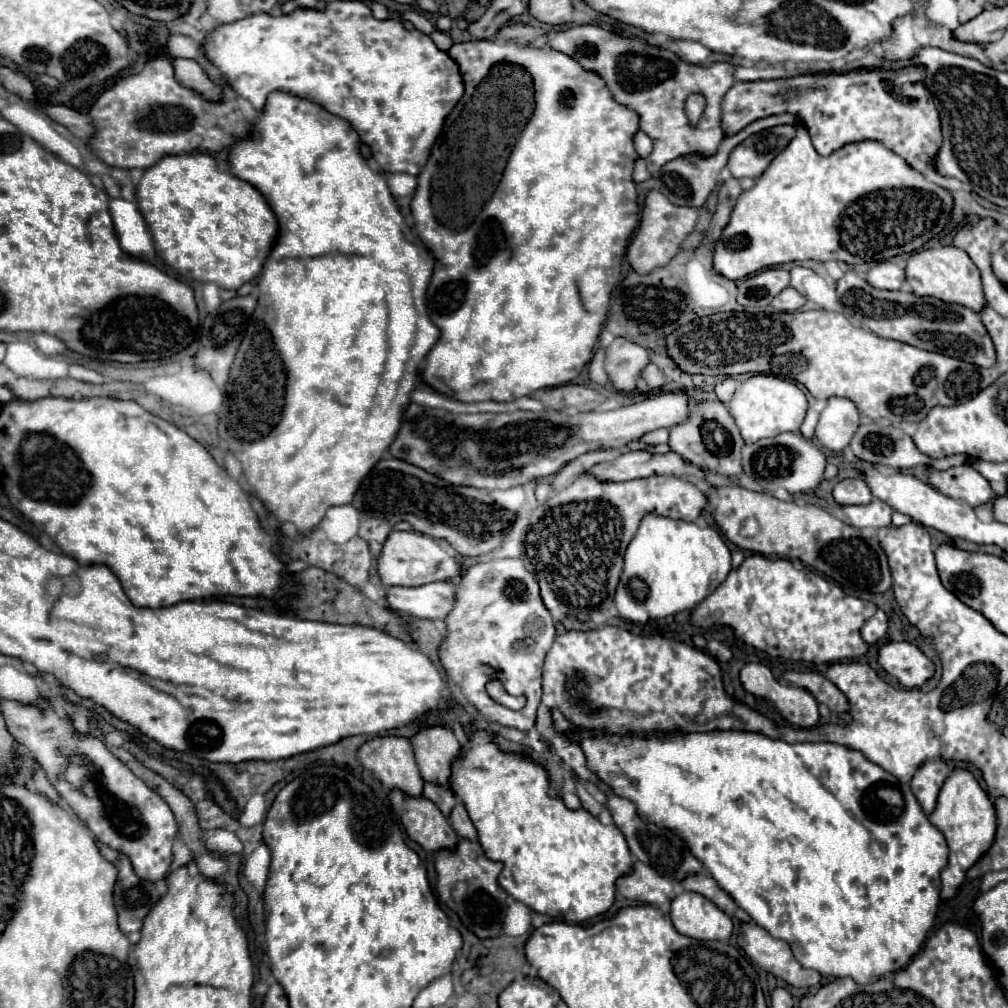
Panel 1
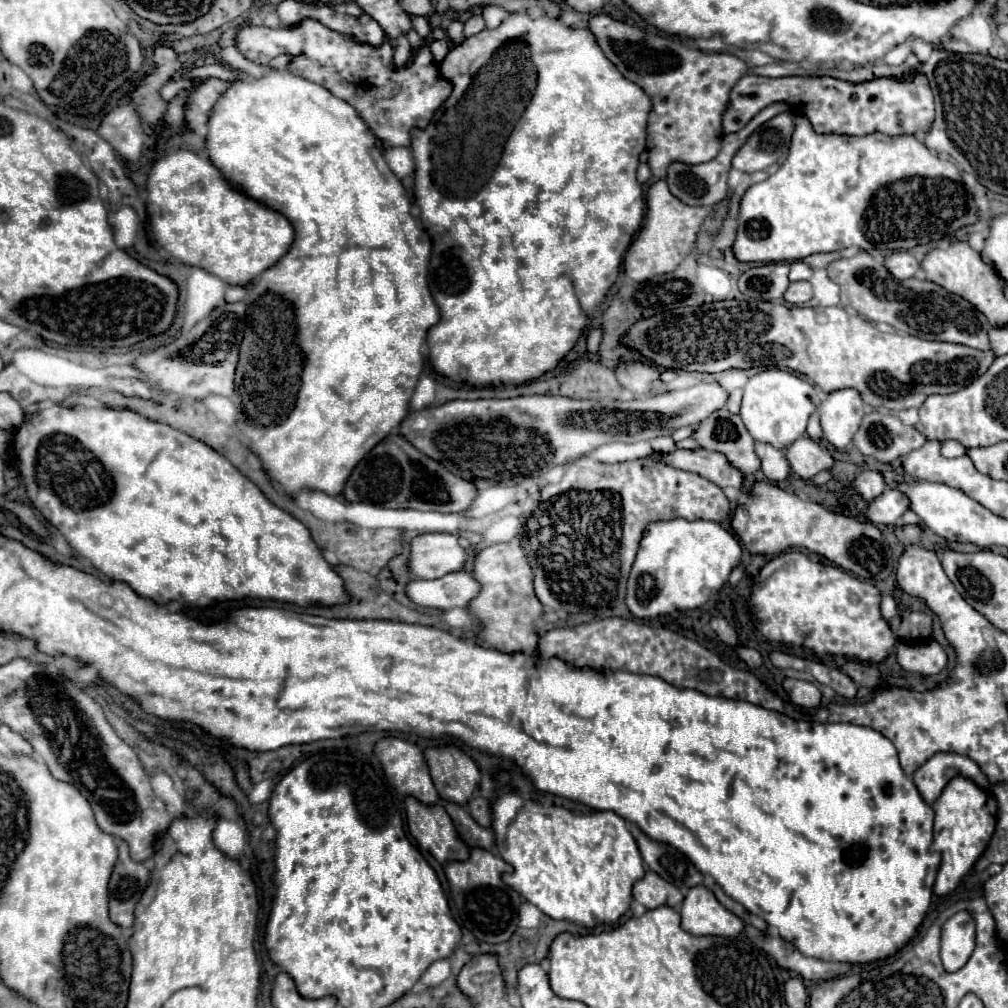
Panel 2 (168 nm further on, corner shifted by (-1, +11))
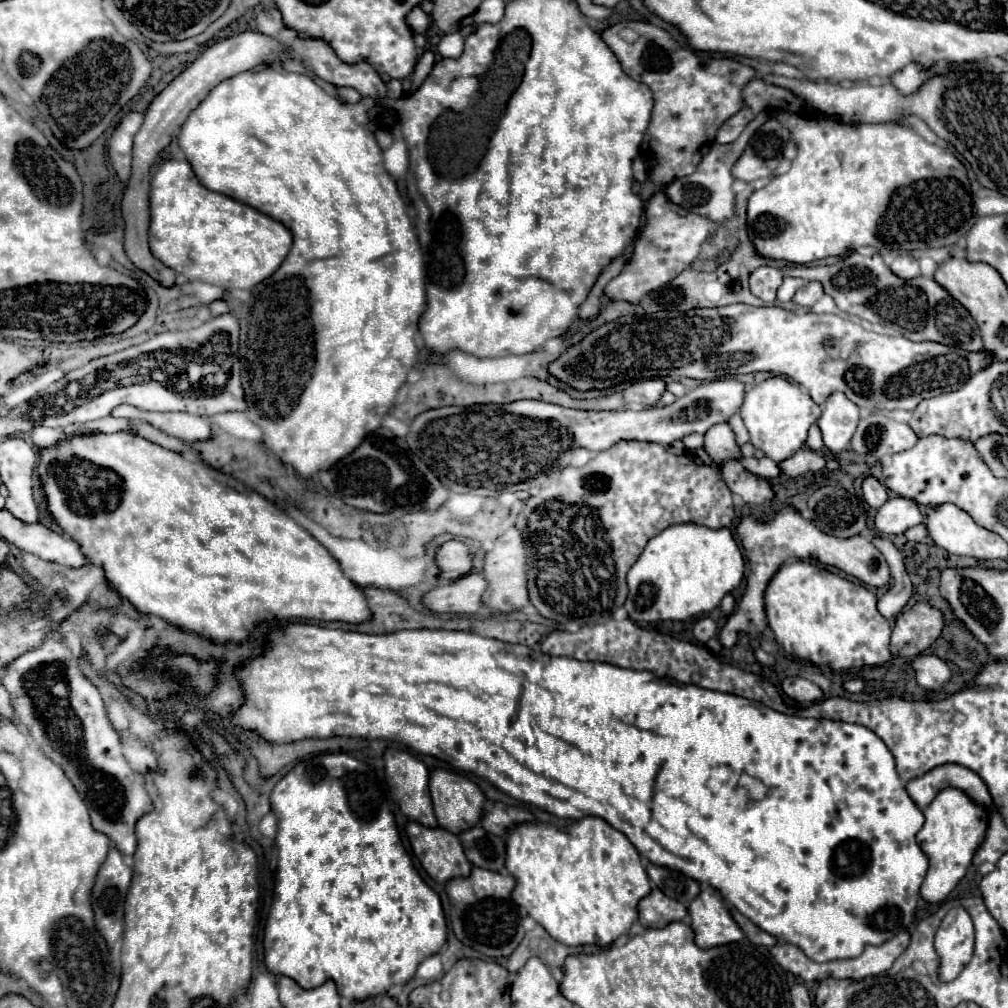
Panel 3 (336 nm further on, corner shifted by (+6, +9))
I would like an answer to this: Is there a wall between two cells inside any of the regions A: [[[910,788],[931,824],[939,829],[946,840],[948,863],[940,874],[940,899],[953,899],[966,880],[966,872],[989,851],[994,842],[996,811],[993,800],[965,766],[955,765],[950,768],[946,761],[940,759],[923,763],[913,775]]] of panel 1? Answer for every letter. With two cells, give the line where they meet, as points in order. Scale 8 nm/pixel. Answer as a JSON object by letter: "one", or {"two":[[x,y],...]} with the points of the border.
{"A":{"two":[[953,768],[942,783],[934,808],[929,815]]}}

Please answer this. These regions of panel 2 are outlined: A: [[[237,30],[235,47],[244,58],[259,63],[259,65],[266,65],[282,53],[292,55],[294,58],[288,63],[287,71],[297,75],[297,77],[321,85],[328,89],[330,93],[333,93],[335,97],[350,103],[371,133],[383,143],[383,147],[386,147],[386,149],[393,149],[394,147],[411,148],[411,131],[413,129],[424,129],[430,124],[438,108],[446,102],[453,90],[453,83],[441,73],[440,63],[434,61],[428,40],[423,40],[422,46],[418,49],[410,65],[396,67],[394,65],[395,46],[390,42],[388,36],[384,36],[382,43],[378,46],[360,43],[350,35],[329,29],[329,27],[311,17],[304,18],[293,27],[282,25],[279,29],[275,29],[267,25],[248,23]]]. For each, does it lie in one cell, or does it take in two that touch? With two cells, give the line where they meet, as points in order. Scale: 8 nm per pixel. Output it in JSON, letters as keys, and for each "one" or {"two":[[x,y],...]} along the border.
{"A":"one"}

